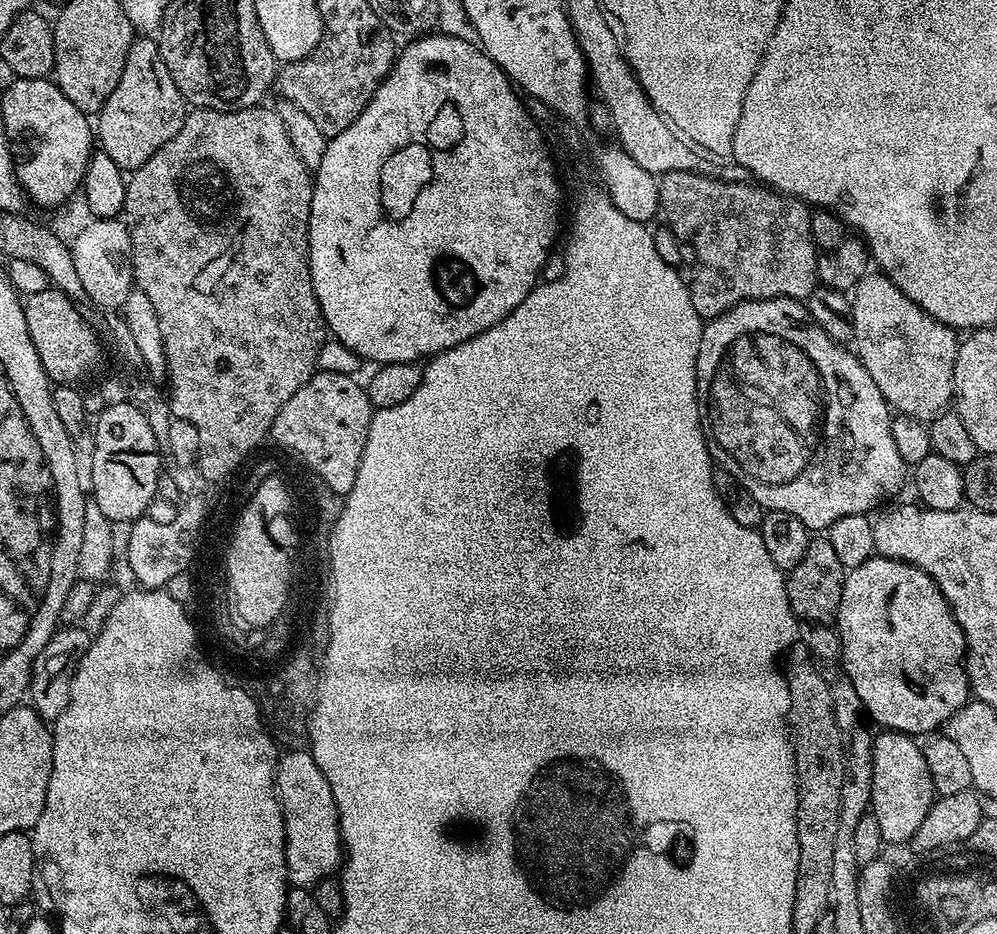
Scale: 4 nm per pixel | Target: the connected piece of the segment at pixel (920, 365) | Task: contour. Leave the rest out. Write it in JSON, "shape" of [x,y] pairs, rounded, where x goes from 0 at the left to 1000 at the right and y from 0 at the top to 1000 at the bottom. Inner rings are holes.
{"shape":[[[872,293],[854,314],[857,340],[857,376],[887,427],[900,442],[934,451],[956,427],[955,397],[959,391],[961,360],[922,330],[886,293]]]}

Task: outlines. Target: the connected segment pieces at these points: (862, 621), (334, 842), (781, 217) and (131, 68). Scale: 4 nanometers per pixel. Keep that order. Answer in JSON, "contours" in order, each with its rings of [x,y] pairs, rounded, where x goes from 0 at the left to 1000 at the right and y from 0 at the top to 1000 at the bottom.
{"contours":[[[[876,594],[865,606],[854,609],[848,616],[847,631],[845,632],[845,645],[837,665],[838,671],[843,678],[845,687],[845,709],[853,730],[857,730],[857,739],[861,739],[861,747],[865,747],[865,756],[870,770],[876,776],[892,784],[907,784],[916,790],[927,790],[940,782],[946,781],[951,770],[967,754],[973,749],[973,738],[971,736],[971,717],[969,714],[969,695],[967,692],[967,676],[961,670],[957,657],[948,645],[947,637],[941,632],[934,617],[923,608],[916,607],[904,600],[894,600],[888,595]]],[[[289,803],[280,810],[277,819],[277,853],[281,857],[285,877],[285,918],[290,948],[294,951],[312,952],[320,942],[336,939],[347,920],[341,898],[341,874],[337,870],[331,837],[327,837],[327,829],[319,824],[319,816],[315,816],[312,804]]],[[[691,182],[689,184],[667,184],[665,188],[661,190],[660,193],[662,199],[662,221],[663,224],[668,225],[670,223],[670,236],[668,236],[669,243],[673,244],[674,249],[677,253],[682,254],[683,258],[689,259],[690,257],[694,260],[694,266],[698,269],[698,278],[702,284],[698,287],[698,297],[692,300],[692,312],[694,314],[694,322],[696,323],[696,332],[702,339],[707,344],[716,342],[718,338],[722,338],[725,334],[730,334],[736,327],[743,325],[745,321],[771,321],[772,319],[780,319],[781,317],[791,317],[793,321],[800,321],[803,323],[809,322],[810,318],[814,315],[814,309],[819,307],[820,297],[818,294],[818,285],[820,282],[820,267],[818,261],[814,258],[814,247],[812,246],[812,238],[814,237],[814,227],[812,226],[811,219],[807,218],[805,214],[798,213],[797,210],[787,210],[784,206],[779,206],[762,195],[754,195],[758,197],[737,197],[734,193],[717,193],[714,188],[705,188],[702,184],[697,182]]],[[[152,41],[133,42],[122,84],[98,121],[99,157],[125,184],[136,183],[183,139],[186,123],[185,102],[175,92],[175,84],[162,66],[159,46]]]]}

